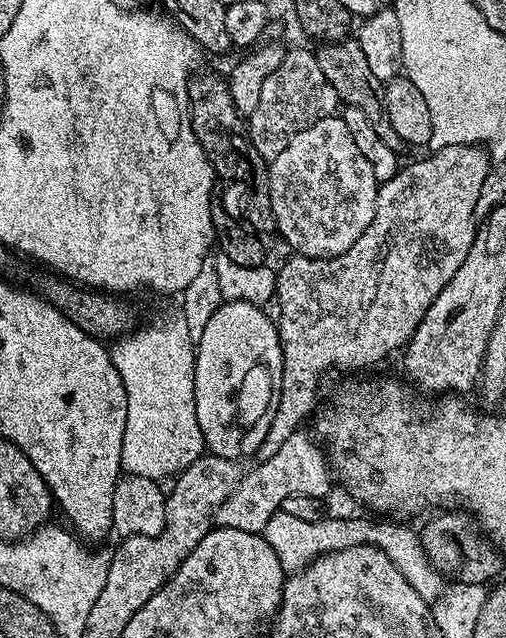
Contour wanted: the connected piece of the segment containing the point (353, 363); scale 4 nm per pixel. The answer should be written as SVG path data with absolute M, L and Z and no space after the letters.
M450 146L449 148L441 148L428 153L428 155L424 162L411 162L408 166L407 164L404 165L397 170L396 175L391 180L380 185L377 192L377 208L373 212L373 220L369 224L369 228L365 228L365 232L361 232L361 236L357 240L357 244L353 244L353 248L349 248L343 254L337 254L332 258L307 258L303 254L295 254L291 256L291 259L283 267L278 267L275 279L275 298L277 303L279 302L277 325L281 348L283 349L283 383L281 384L281 396L277 404L277 416L273 416L273 424L269 428L269 436L265 436L265 440L259 449L258 457L260 459L273 456L277 452L277 448L281 448L281 444L285 444L285 440L289 440L289 436L296 434L302 427L299 425L311 413L313 413L312 415L316 413L315 401L319 398L319 381L330 370L359 370L362 366L371 366L374 362L381 361L386 354L391 353L398 346L399 349L404 347L413 336L417 324L421 324L429 304L433 304L433 300L437 300L441 288L445 288L445 284L449 284L449 280L453 280L457 268L461 268L465 256L469 256L469 248L473 244L477 229L475 205L481 193L482 181L485 180L489 169L489 155L486 149L478 146Z

